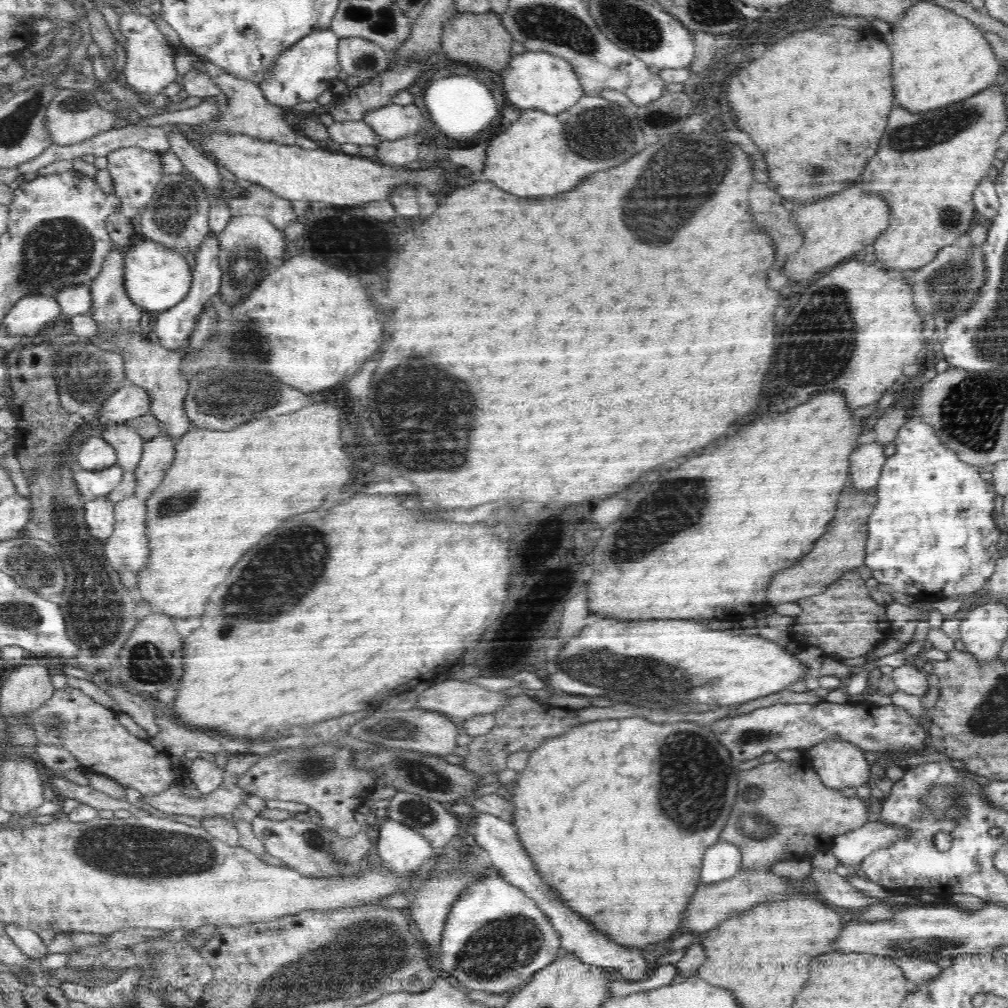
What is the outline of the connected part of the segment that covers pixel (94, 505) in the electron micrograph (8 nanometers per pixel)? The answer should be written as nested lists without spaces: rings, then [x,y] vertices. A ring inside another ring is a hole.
[[[98,497],[84,504],[84,520],[88,533],[103,543],[112,534],[115,523],[115,506],[107,497]]]

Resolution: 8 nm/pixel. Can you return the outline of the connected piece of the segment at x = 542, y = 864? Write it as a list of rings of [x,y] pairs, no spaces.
[[[624,718],[606,722],[588,722],[566,734],[546,738],[540,746],[531,751],[526,768],[519,772],[513,791],[515,830],[522,847],[535,864],[536,873],[542,877],[544,885],[554,888],[559,898],[578,900],[568,902],[572,912],[586,918],[594,928],[616,944],[626,949],[644,949],[649,944],[669,942],[672,934],[680,930],[687,904],[701,882],[702,854],[721,841],[721,833],[729,820],[733,804],[738,796],[738,772],[734,770],[734,760],[728,750],[714,738],[710,730],[702,726],[680,722],[680,724],[654,724],[644,718]]]

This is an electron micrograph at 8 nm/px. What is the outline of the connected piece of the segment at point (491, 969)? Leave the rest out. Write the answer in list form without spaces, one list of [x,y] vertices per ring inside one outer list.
[[[497,874],[462,890],[448,913],[438,956],[442,970],[470,991],[514,992],[560,956],[560,938],[536,901]]]

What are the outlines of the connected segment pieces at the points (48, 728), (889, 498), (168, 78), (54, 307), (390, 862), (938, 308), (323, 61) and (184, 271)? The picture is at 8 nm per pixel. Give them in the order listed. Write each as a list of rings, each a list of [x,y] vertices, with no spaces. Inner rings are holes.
[[[66,687],[63,689],[55,689],[53,695],[35,711],[30,711],[23,722],[25,726],[33,728],[37,744],[55,744],[63,746],[72,756],[78,759],[78,762],[85,770],[96,770],[101,774],[109,775],[114,782],[121,783],[126,788],[134,788],[140,794],[146,796],[148,794],[160,794],[170,785],[180,782],[180,778],[176,778],[178,765],[173,764],[169,754],[165,750],[159,751],[154,748],[148,740],[134,737],[128,733],[126,728],[120,724],[116,717],[117,712],[108,709],[98,702],[94,701],[90,696],[83,693],[78,688]]]
[[[915,415],[907,419],[906,424],[898,430],[898,434],[895,438],[896,452],[887,457],[882,468],[882,474],[877,484],[876,492],[876,504],[872,509],[867,524],[868,536],[864,564],[871,568],[872,578],[877,583],[888,584],[888,586],[896,592],[912,595],[916,601],[929,603],[931,596],[939,596],[940,598],[954,598],[956,600],[964,600],[970,595],[973,595],[976,591],[983,588],[985,580],[992,576],[995,569],[996,562],[1001,559],[998,553],[998,540],[1000,540],[1000,529],[994,523],[994,502],[996,502],[996,493],[994,492],[994,486],[986,480],[980,478],[978,470],[971,466],[971,464],[964,464],[958,460],[958,456],[950,450],[946,450],[934,429],[926,424],[919,416]]]
[[[126,12],[126,14],[120,14],[119,17],[120,34],[126,38],[125,53],[127,56],[122,81],[128,83],[128,86],[136,90],[136,93],[152,100],[152,95],[160,94],[166,86],[176,80],[178,74],[174,60],[178,50],[168,45],[164,34],[147,12]]]
[[[26,295],[13,304],[3,322],[10,335],[22,335],[26,342],[28,336],[42,333],[46,324],[61,318],[60,312],[57,297]]]
[[[388,820],[380,828],[378,855],[392,873],[406,875],[416,873],[430,864],[436,852],[426,838],[410,827]]]
[[[952,244],[943,248],[930,264],[910,269],[903,276],[904,280],[912,284],[914,306],[920,316],[944,316],[946,320],[952,320],[958,314],[970,310],[970,306],[976,302],[986,280],[986,263],[980,246],[962,248],[958,244]]]
[[[328,28],[308,33],[289,49],[283,50],[275,58],[269,77],[258,84],[266,100],[276,106],[292,108],[299,102],[316,100],[324,90],[331,90],[332,80],[337,78],[341,70],[337,57],[340,39]]]
[[[156,241],[134,242],[124,254],[124,287],[130,300],[146,311],[165,311],[176,306],[191,288],[193,273],[184,255]]]

